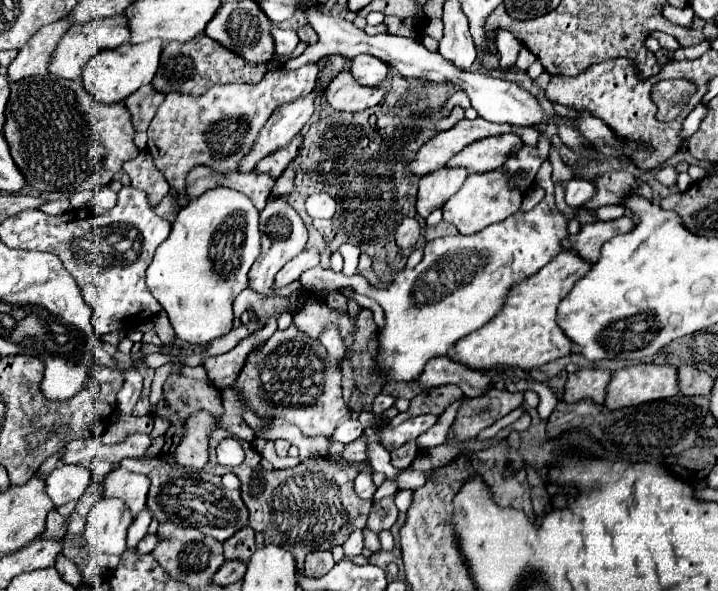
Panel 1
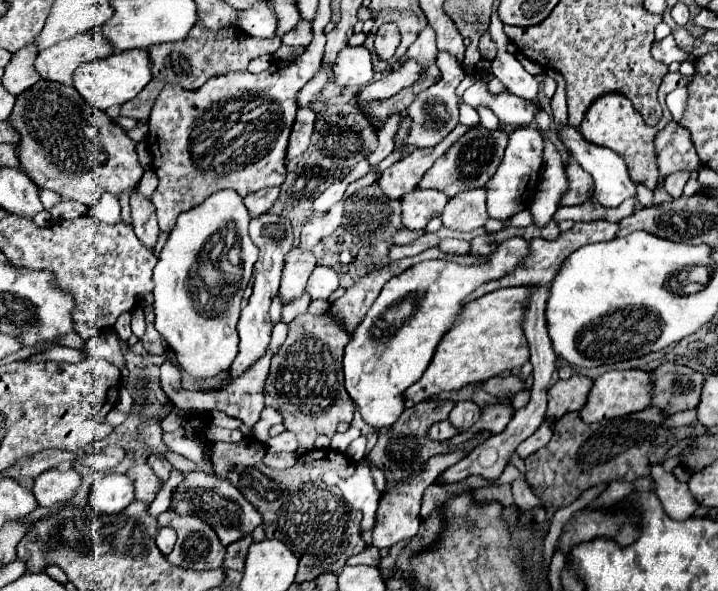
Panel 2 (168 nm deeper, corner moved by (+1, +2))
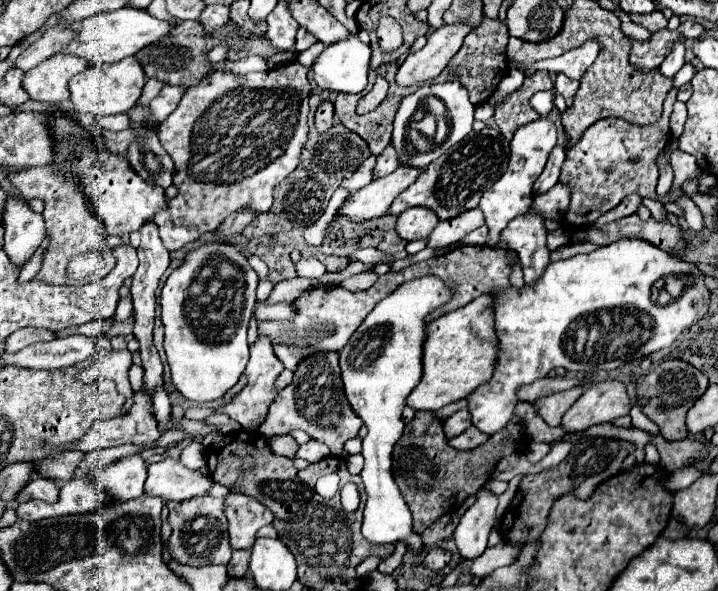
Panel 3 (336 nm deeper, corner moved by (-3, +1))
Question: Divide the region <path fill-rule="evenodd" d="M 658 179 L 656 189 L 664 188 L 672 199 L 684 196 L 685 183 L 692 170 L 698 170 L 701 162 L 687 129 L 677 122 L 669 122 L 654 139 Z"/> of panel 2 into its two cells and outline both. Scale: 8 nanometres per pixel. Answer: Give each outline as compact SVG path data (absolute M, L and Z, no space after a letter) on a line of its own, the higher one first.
M669 122L654 139L658 179L656 189L662 189L664 180L678 170L698 170L701 162L687 129L677 122Z
M678 170L667 176L664 180L663 188L669 193L672 199L678 199L684 196L683 189L685 183L690 180L691 172L689 170Z

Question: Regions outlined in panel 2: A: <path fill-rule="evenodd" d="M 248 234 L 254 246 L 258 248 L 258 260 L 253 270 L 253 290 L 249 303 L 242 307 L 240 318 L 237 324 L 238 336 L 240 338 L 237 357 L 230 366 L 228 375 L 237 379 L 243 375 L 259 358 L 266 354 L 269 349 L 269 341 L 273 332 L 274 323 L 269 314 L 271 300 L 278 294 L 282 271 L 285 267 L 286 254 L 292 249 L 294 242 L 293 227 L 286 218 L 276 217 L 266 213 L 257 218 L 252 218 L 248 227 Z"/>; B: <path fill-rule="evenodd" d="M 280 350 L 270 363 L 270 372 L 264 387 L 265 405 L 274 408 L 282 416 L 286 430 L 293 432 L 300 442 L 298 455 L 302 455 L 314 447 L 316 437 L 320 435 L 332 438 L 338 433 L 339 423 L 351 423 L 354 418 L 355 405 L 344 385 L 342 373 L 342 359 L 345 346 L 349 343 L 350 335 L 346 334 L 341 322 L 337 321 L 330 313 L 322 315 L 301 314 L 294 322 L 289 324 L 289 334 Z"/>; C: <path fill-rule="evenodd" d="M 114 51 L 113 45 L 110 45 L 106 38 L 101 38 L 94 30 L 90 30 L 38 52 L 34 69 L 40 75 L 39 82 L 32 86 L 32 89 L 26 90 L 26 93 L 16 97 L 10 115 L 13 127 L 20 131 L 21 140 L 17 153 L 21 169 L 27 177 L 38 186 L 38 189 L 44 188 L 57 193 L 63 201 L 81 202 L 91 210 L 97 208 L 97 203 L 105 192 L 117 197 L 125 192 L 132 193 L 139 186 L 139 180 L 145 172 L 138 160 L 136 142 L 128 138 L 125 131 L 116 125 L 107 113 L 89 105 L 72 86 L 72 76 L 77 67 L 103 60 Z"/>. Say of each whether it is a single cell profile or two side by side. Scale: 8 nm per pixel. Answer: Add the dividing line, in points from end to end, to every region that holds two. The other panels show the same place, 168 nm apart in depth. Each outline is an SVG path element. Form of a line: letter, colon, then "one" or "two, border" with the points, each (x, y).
A: one
B: one
C: two, border (40, 79), (56, 81), (59, 84), (71, 86)

